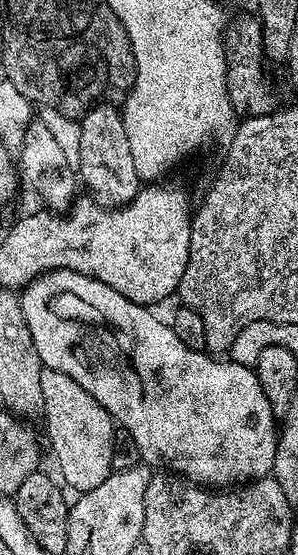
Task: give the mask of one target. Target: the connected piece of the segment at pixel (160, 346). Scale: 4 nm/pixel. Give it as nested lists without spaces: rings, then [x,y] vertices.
[[[54,269],[52,273],[43,273],[29,282],[20,290],[21,307],[23,319],[27,321],[27,328],[31,331],[31,339],[35,339],[35,351],[39,351],[39,359],[42,366],[54,368],[64,375],[75,379],[84,391],[89,392],[99,404],[102,405],[113,417],[114,422],[120,428],[129,432],[131,439],[135,439],[135,447],[139,447],[141,461],[146,466],[162,465],[162,470],[170,474],[183,477],[192,481],[194,485],[202,487],[233,487],[238,483],[255,481],[259,477],[268,477],[272,474],[275,455],[277,454],[277,438],[279,436],[279,425],[275,420],[275,414],[267,395],[263,395],[263,387],[259,387],[259,379],[256,372],[250,366],[240,365],[231,359],[218,359],[208,352],[200,349],[187,347],[187,343],[175,339],[175,331],[168,320],[160,321],[152,308],[137,305],[131,299],[119,295],[107,283],[99,283],[99,279],[79,275],[70,269]]]

